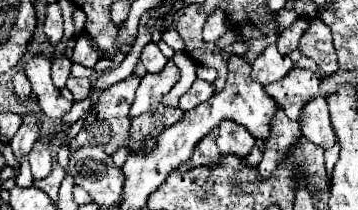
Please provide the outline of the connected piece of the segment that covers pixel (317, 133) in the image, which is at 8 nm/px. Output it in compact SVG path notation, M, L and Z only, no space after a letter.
M315 97L301 109L299 125L301 125L303 137L313 141L315 145L319 145L323 149L333 147L335 131L331 127L329 107L325 103L325 97Z

